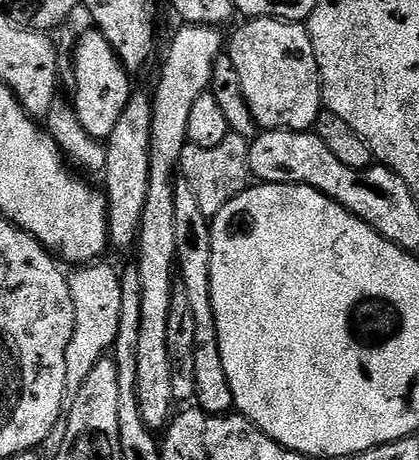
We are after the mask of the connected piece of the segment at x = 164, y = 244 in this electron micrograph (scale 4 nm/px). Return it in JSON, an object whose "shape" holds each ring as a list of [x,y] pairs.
{"shape":[[[187,23],[181,24],[179,27],[181,29],[173,35],[172,42],[168,45],[168,54],[164,57],[164,66],[161,67],[160,78],[156,81],[156,93],[151,94],[150,183],[146,187],[146,207],[142,207],[140,235],[134,246],[134,254],[136,253],[137,257],[135,257],[134,263],[138,267],[142,279],[142,332],[138,339],[138,403],[142,407],[142,419],[146,419],[146,423],[153,431],[163,430],[169,424],[170,414],[174,409],[174,402],[170,395],[170,355],[166,349],[166,325],[170,315],[174,266],[177,264],[178,238],[176,237],[174,220],[174,195],[178,184],[182,151],[188,144],[186,126],[190,124],[190,110],[198,100],[198,95],[209,92],[214,63],[226,49],[226,37],[220,34],[223,32],[219,28]]]}

